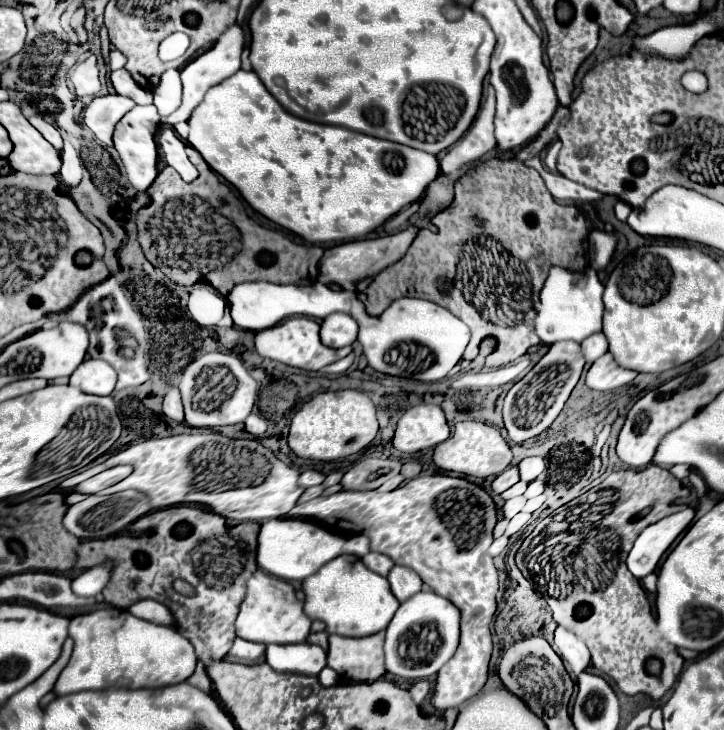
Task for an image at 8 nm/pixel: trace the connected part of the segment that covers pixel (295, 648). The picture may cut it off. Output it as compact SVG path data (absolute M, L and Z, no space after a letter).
M292 644L292 646L268 646L266 662L276 672L318 676L326 666L326 652L314 644Z

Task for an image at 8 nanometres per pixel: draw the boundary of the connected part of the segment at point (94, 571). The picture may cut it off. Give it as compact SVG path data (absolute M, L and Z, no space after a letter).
M106 562L104 566L84 570L80 576L72 580L72 592L78 596L96 596L98 590L104 588L108 578L110 578L110 562Z

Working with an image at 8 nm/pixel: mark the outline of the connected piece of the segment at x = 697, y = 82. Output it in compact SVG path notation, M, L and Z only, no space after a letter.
M688 71L682 78L681 83L692 93L700 94L707 90L708 81L705 75L698 71Z

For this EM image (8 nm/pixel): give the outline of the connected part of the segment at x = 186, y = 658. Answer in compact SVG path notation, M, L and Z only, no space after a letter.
M98 608L70 620L74 652L62 670L54 692L58 696L104 688L162 688L184 682L196 666L196 650L186 636L132 616L122 608Z

